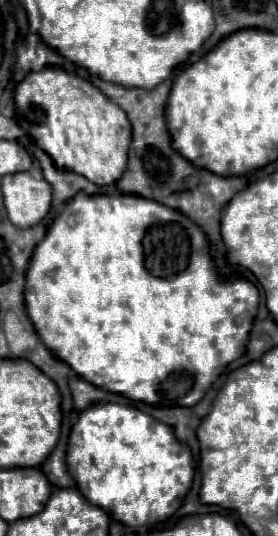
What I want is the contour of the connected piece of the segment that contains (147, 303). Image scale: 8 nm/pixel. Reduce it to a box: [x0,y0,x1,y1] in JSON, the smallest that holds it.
[24,193,258,407]

